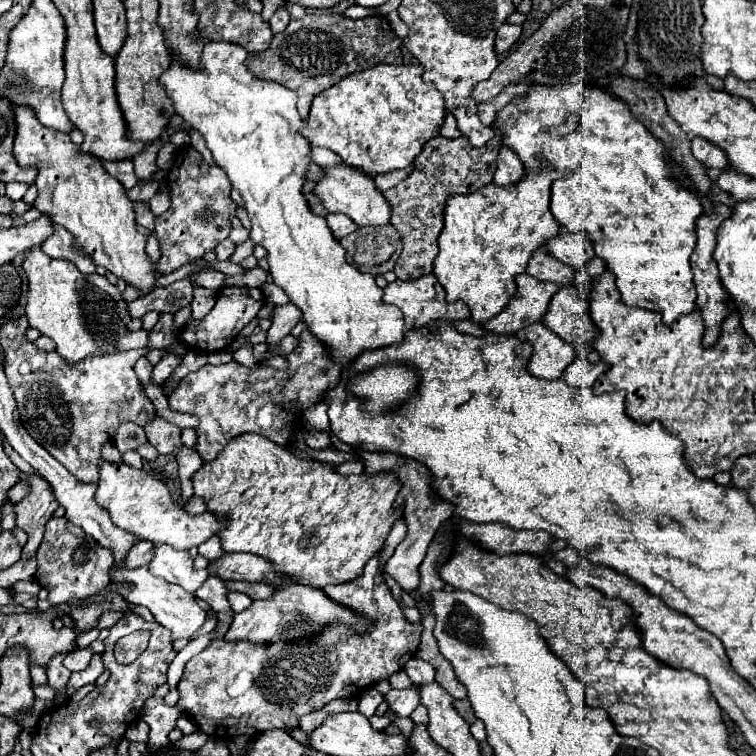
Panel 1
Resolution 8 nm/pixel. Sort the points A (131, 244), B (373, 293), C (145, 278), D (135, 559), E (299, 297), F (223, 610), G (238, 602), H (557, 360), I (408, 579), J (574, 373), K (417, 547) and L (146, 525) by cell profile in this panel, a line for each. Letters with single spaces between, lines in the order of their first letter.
A C
B E
D
F
G
H
I K
J
L

